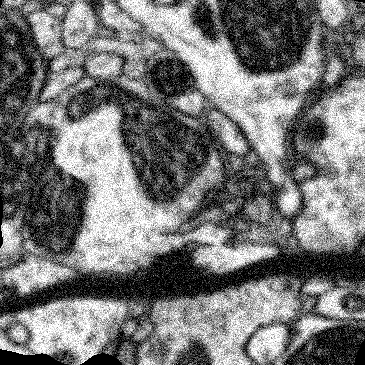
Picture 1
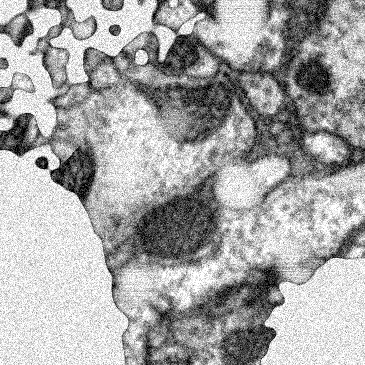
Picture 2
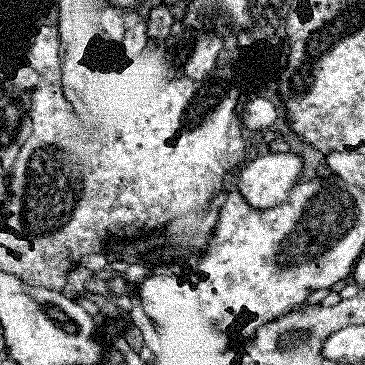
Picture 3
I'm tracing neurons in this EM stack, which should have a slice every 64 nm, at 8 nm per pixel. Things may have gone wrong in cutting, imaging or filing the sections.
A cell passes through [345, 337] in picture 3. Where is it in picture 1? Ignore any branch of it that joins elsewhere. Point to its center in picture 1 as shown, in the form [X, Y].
[266, 344]

